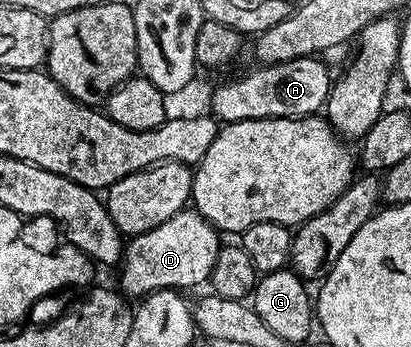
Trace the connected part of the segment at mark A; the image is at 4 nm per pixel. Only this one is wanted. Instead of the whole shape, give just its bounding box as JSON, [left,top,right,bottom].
[210,57,333,124]

